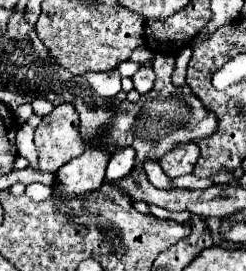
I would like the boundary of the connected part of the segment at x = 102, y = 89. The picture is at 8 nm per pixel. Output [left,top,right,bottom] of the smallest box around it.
[81,70,121,96]

